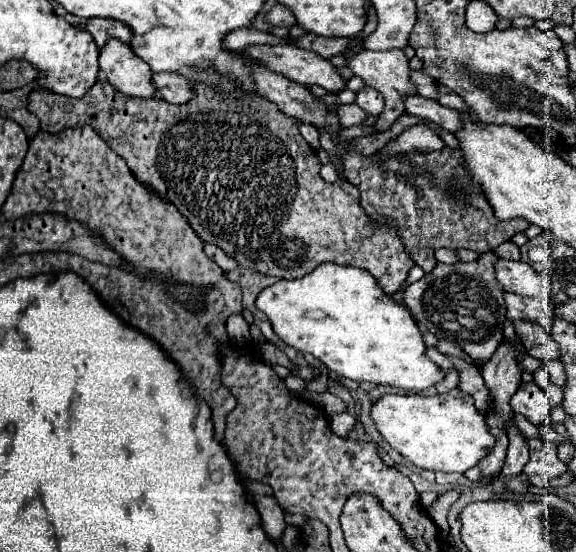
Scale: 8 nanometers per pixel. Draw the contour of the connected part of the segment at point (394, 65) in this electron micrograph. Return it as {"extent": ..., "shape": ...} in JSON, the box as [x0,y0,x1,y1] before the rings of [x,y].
{"extent":[343,50,415,132],"shape":[[[361,50],[361,52],[343,52],[343,58],[347,60],[347,68],[359,76],[365,86],[375,88],[383,98],[385,98],[385,112],[377,118],[375,128],[377,132],[383,132],[393,126],[393,122],[405,112],[403,110],[403,96],[413,94],[415,86],[409,82],[409,62],[401,50],[387,50],[387,52],[371,52],[371,50]]]}

